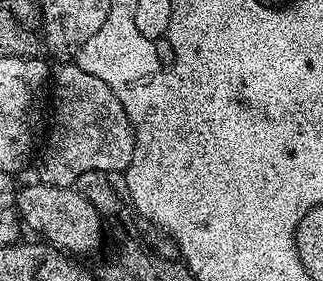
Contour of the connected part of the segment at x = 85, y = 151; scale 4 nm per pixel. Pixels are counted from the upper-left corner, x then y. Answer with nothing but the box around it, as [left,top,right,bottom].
[43,62,135,187]

